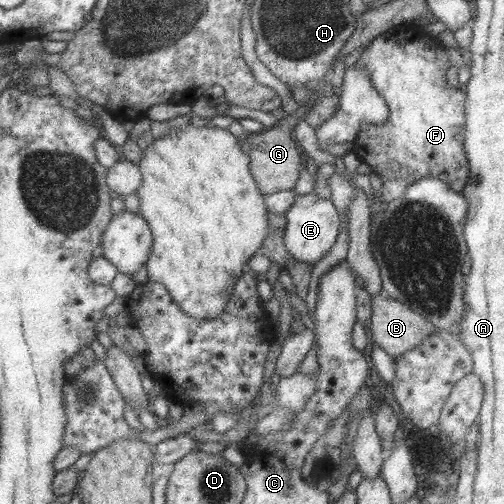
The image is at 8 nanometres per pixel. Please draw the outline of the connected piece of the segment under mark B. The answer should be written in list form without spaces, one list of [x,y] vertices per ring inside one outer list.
[[[383,292],[370,294],[370,297],[372,313],[369,330],[372,332],[372,342],[383,348],[390,356],[400,356],[402,352],[408,352],[418,346],[430,332],[439,332],[438,328],[427,321],[424,316],[419,315],[396,298],[387,296]]]

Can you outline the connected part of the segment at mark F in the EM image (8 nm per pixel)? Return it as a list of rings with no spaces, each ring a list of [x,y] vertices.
[[[390,30],[372,41],[372,46],[364,50],[354,65],[363,66],[367,70],[373,86],[388,105],[388,120],[384,120],[382,124],[362,122],[356,138],[356,146],[364,150],[360,152],[360,158],[382,179],[379,200],[388,204],[404,197],[406,187],[422,177],[443,180],[454,192],[461,192],[470,172],[464,147],[467,96],[463,90],[459,91],[447,83],[446,70],[452,66],[448,47],[439,41],[435,44],[416,44],[415,39],[400,40],[398,36],[394,38],[394,30]]]

